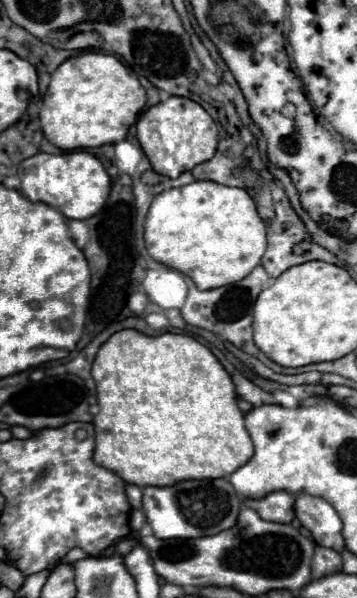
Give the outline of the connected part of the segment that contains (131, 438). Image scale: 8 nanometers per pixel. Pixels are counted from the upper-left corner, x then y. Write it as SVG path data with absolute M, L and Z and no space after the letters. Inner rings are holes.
M132 329L118 331L100 347L100 351L94 359L94 365L92 365L92 377L96 381L98 407L100 407L100 411L94 415L94 421L92 421L94 437L96 437L94 461L96 461L96 465L104 465L104 469L112 469L112 473L122 477L126 483L144 487L144 485L176 485L176 481L190 481L190 479L202 481L202 479L228 477L236 469L240 469L240 465L246 465L252 459L254 447L252 447L250 437L246 437L244 413L236 405L234 383L228 377L228 373L224 371L224 367L218 363L218 359L212 355L212 351L208 347L204 347L202 343L198 343L194 337L178 335L178 333L164 333L158 337L148 337L148 335L142 335Z

